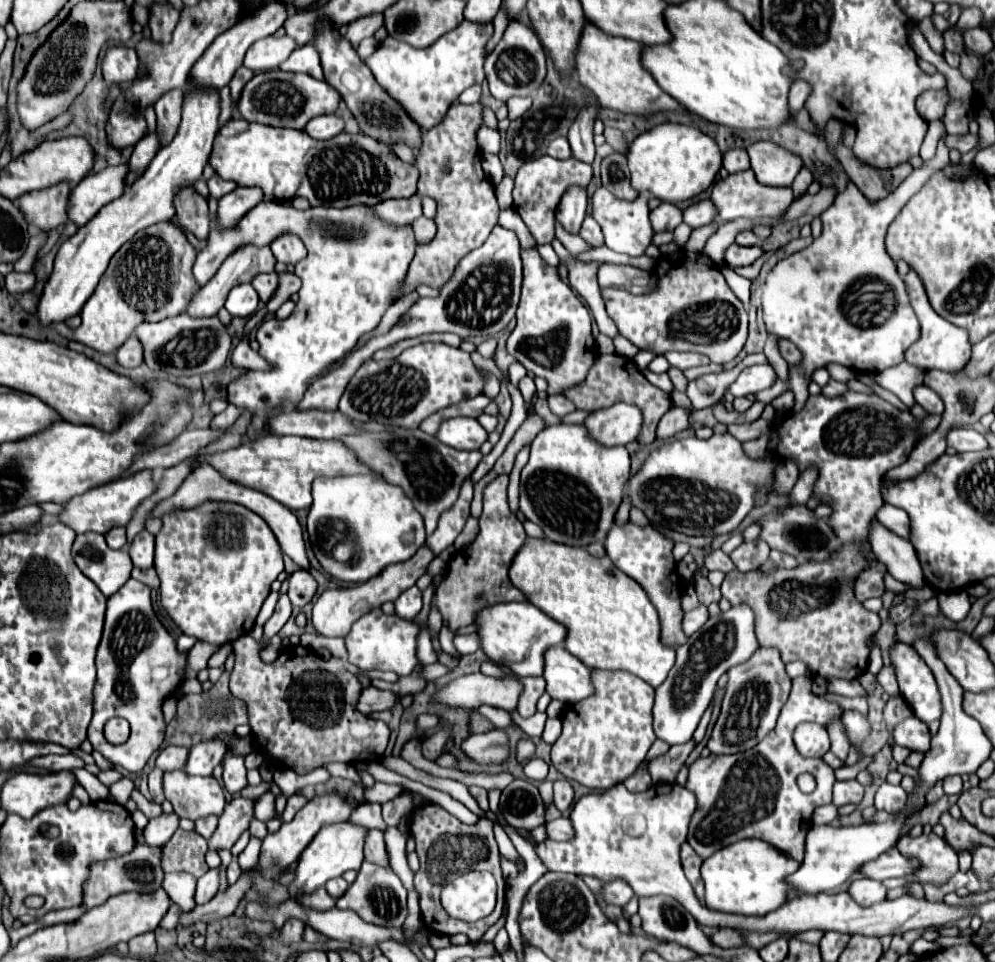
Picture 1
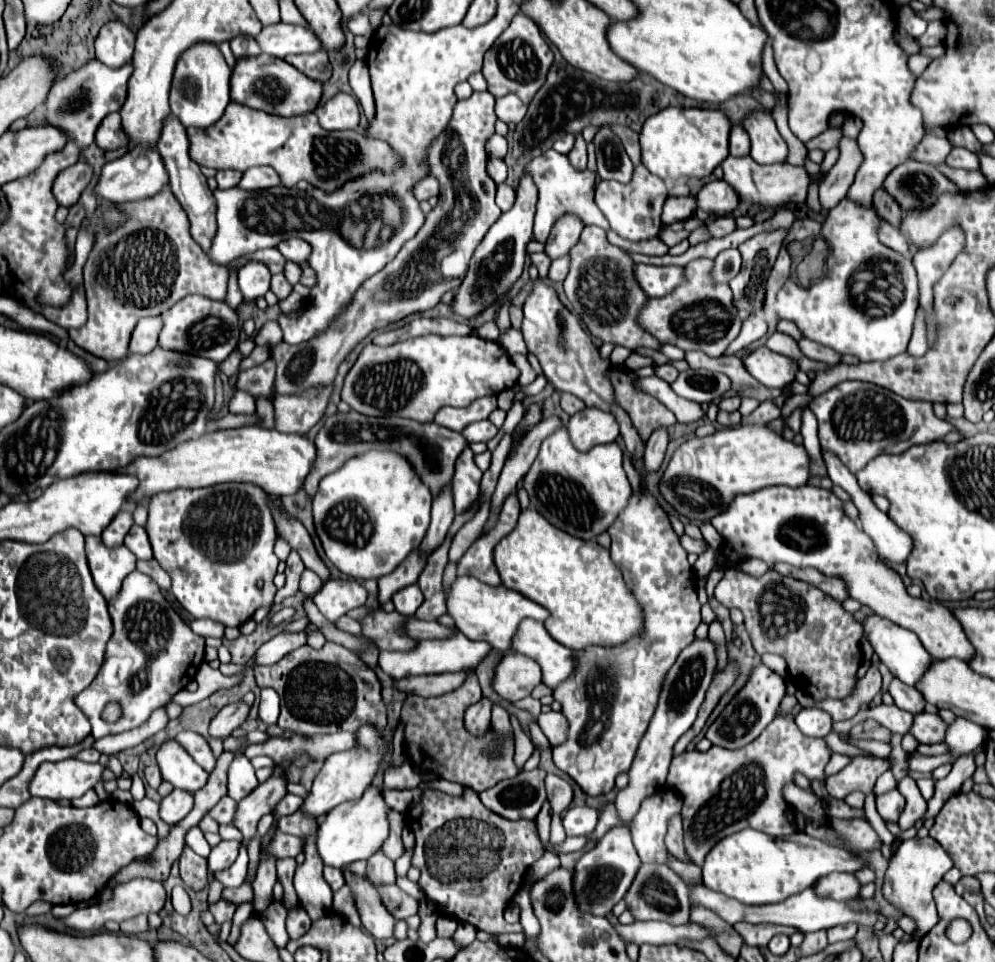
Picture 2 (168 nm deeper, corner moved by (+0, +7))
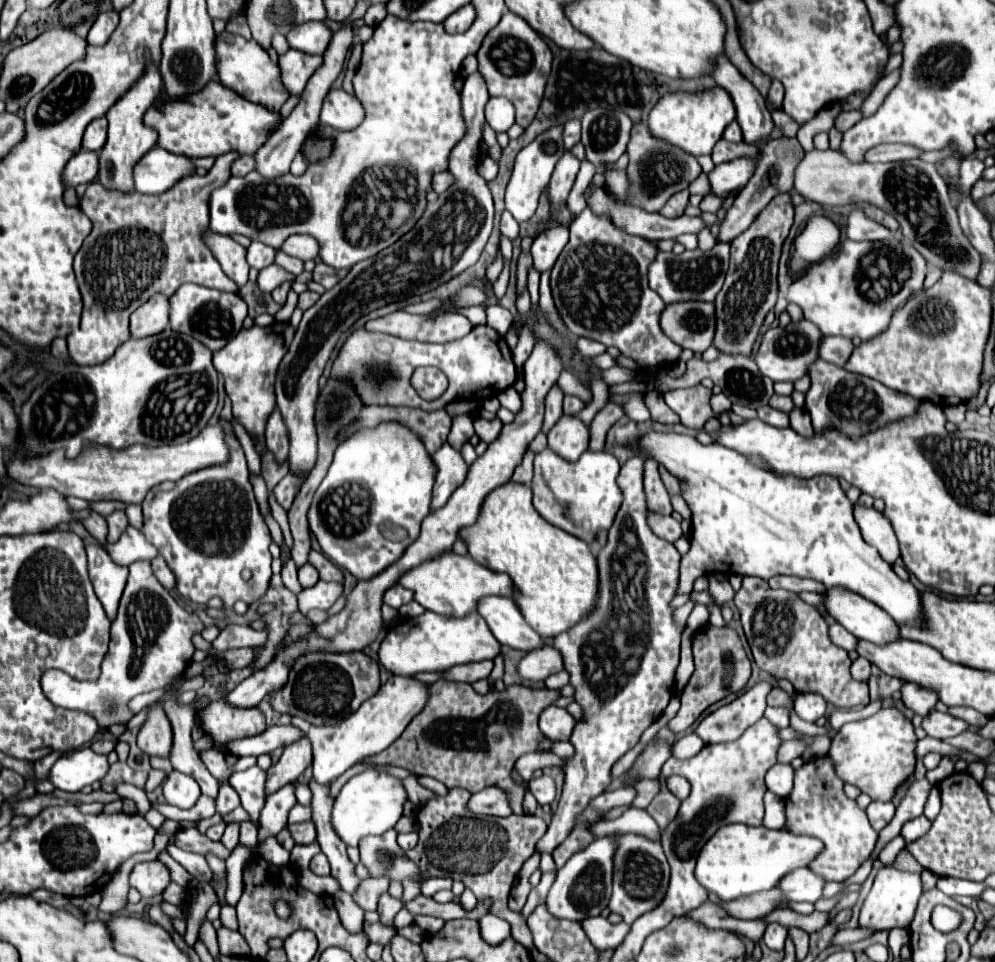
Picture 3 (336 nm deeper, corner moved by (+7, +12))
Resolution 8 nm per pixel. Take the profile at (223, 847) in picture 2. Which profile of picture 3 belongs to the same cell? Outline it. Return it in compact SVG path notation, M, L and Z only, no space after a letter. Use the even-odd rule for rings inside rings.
M228 823L228 825L226 825L226 831L224 831L220 843L222 843L228 851L232 851L232 849L238 845L238 823Z

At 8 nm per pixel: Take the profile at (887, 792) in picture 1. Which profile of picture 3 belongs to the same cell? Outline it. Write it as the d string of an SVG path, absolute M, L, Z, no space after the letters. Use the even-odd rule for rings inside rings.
M872 801L870 805L868 805L868 809L866 809L866 813L868 813L868 819L870 819L870 823L872 823L872 827L876 829L876 831L880 831L880 829L884 829L890 821L892 821L892 817L894 817L894 803L892 801L888 801L888 803L882 803L882 801Z

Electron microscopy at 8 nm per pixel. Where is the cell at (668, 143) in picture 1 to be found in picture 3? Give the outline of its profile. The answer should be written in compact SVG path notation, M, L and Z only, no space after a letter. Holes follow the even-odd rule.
M720 87L712 91L702 91L702 93L666 93L650 111L648 115L648 129L652 137L660 141L670 141L670 145L676 145L678 149L688 151L692 157L702 157L702 155L712 155L712 149L716 141L720 141L726 125L734 121L734 103L730 95Z

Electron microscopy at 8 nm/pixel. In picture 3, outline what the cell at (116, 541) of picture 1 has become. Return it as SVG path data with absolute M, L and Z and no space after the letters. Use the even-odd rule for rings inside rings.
M114 511L106 517L106 523L108 523L108 535L106 535L106 543L116 543L120 533L128 527L128 519L126 519L126 513L124 511Z

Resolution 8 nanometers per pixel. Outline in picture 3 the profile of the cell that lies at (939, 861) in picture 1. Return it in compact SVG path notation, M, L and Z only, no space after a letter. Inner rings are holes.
M894 863L884 865L872 885L872 891L868 893L864 907L860 911L860 927L872 927L876 931L882 929L892 929L892 927L900 927L900 929L908 929L912 923L912 917L916 913L916 905L918 899L922 895L922 879L920 873L912 873L912 871L898 871L894 867Z

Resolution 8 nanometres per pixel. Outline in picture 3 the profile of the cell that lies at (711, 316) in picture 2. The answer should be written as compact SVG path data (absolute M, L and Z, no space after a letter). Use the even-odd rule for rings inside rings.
M678 301L666 305L660 315L660 327L676 345L704 353L714 341L716 309L706 301Z

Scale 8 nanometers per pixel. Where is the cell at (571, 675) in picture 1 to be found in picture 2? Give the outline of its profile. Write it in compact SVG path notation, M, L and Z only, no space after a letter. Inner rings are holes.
M533 618L521 620L511 640L511 652L525 654L541 664L543 684L551 688L559 686L559 682L563 682L563 678L567 678L567 674L573 670L571 650L553 640L545 626Z

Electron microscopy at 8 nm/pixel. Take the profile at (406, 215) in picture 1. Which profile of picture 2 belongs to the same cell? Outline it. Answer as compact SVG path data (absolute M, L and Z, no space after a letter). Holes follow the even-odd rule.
M433 176L425 178L423 182L419 182L419 184L415 186L415 196L417 196L417 200L429 200L431 196L437 196L437 194L439 194L439 182L437 182Z

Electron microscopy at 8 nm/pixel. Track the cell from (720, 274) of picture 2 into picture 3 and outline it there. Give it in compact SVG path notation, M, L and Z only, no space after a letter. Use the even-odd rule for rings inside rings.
M716 243L710 251L684 251L682 255L674 253L658 253L654 263L648 269L648 283L666 303L700 299L714 301L718 291L722 289L730 259L730 243Z

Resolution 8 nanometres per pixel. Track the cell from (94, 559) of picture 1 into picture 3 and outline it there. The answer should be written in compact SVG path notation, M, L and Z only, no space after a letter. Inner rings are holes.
M86 545L88 553L88 573L94 585L94 593L104 605L104 611L110 619L114 619L120 595L126 585L128 567L116 565L112 557L100 545Z

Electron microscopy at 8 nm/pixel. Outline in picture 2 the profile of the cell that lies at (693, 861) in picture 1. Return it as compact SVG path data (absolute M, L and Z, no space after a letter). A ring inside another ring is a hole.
M675 814L675 816L669 818L669 828L667 828L667 836L665 836L665 846L667 846L667 850L669 850L675 858L687 862L687 854L685 854L685 850L683 850L681 814Z

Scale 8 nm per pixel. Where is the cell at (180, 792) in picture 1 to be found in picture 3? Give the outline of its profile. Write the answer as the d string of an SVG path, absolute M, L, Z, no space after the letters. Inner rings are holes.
M152 707L148 719L138 733L138 747L150 757L170 759L172 751L172 727L166 713L160 707Z

